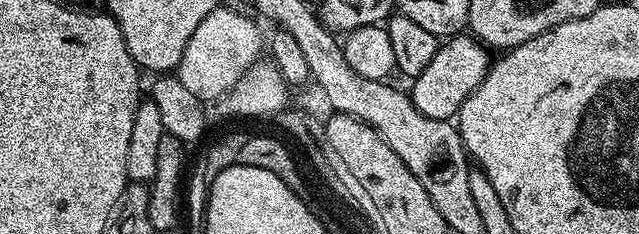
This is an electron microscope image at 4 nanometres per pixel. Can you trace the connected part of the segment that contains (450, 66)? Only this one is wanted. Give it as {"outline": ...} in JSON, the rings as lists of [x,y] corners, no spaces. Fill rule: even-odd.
{"outline":[[[464,32],[441,41],[438,52],[434,52],[434,60],[430,60],[426,68],[422,68],[422,72],[410,86],[412,102],[418,112],[422,112],[422,116],[443,122],[455,119],[470,92],[474,92],[474,88],[478,88],[478,84],[482,84],[482,80],[488,75],[488,54],[490,55],[489,47]]]}

